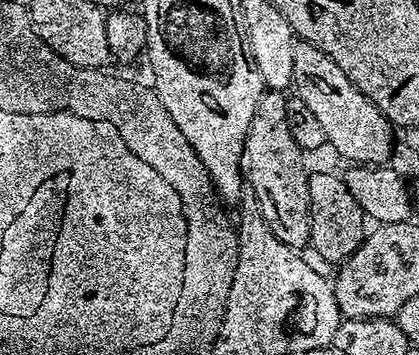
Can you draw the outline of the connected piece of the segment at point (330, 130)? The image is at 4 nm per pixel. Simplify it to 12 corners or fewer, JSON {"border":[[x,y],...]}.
{"border":[[292,45],[292,86],[327,147],[384,166],[394,129],[318,46]]}

